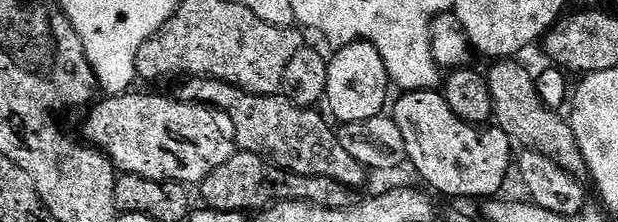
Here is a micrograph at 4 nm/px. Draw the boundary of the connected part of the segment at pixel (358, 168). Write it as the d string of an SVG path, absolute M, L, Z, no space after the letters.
M186 78L179 84L182 85L176 96L183 104L197 104L230 119L234 127L233 143L241 151L256 154L267 164L274 164L297 176L332 178L351 190L365 186L367 169L340 147L335 129L326 125L327 117L322 117L318 110L296 106L281 94L257 96L219 80Z

